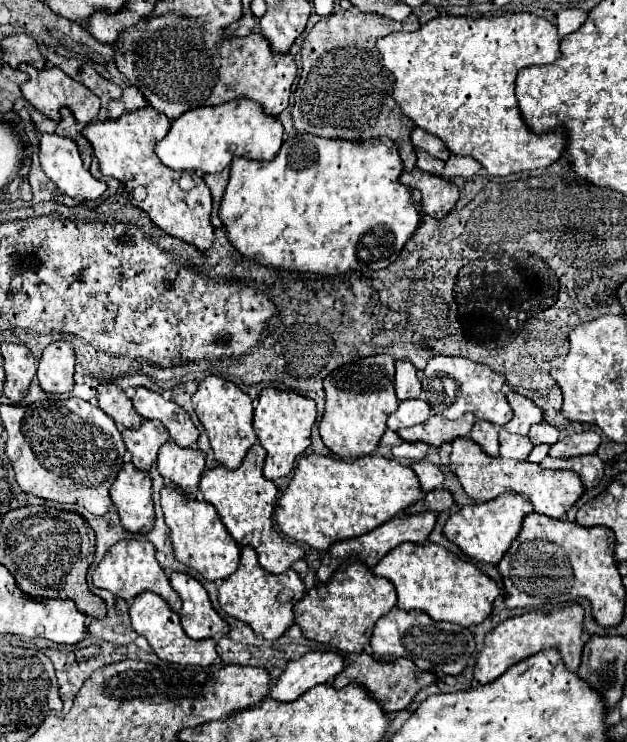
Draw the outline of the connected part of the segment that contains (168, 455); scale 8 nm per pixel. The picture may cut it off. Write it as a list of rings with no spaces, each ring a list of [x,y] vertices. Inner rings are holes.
[[[167,442],[159,450],[157,458],[159,474],[175,484],[187,498],[195,498],[199,490],[199,478],[205,468],[205,454],[193,448],[181,448],[177,444]]]

